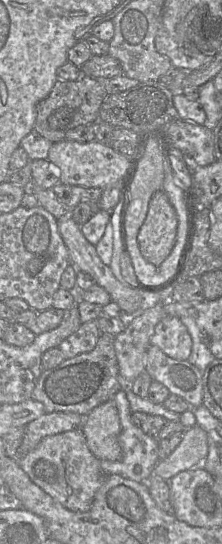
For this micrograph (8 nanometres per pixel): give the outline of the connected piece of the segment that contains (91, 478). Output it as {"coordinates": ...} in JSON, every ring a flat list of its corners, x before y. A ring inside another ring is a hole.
{"coordinates":[[72,430,44,438,33,450,19,458,19,466,33,483,65,508,75,512,87,512,91,508,95,494,107,476,102,471,100,460,88,448,82,430]]}

